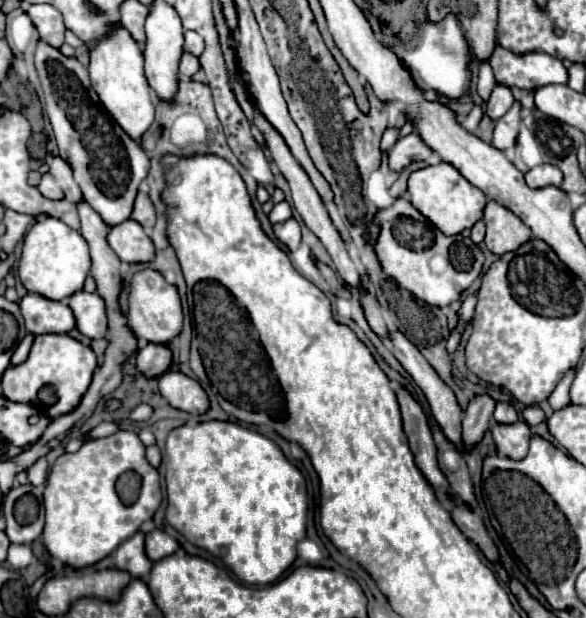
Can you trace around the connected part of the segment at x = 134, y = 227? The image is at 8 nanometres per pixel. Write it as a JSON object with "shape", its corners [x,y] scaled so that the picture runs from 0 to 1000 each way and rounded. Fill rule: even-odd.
{"shape":[[[225,354],[188,367],[184,393],[195,409],[215,426],[253,426],[266,413],[259,387],[246,377],[239,361]]]}

